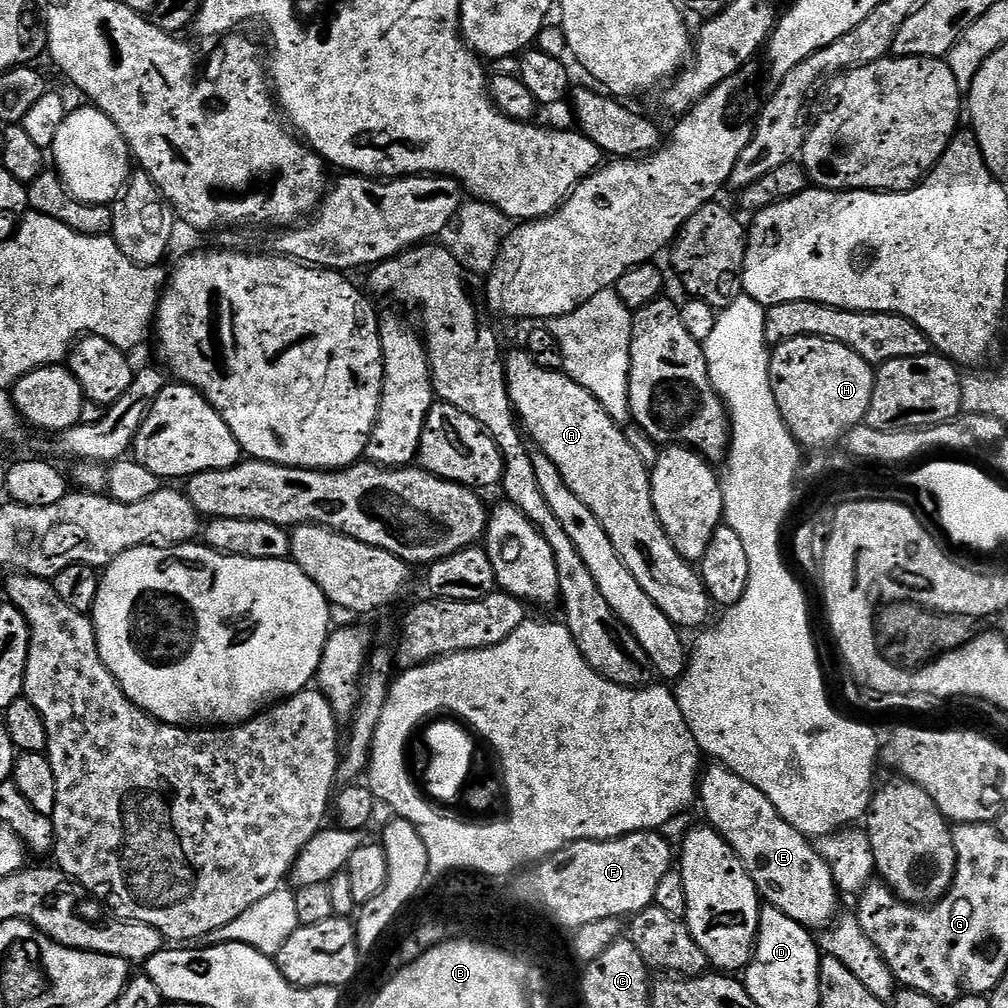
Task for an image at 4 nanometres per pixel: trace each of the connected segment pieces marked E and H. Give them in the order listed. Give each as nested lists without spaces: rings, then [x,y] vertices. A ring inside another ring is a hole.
[[[713,763],[711,767],[705,767],[698,780],[698,804],[708,815],[707,823],[736,851],[756,891],[767,903],[794,918],[803,928],[827,929],[838,916],[838,889],[815,843],[782,819],[758,786],[750,786],[750,782],[738,778],[722,764]]]
[[[803,336],[790,342],[782,342],[771,349],[770,390],[774,390],[774,402],[787,422],[797,444],[809,450],[824,450],[827,444],[836,444],[847,437],[848,431],[865,423],[870,398],[874,394],[876,374],[873,365],[867,364],[854,350],[821,336]]]

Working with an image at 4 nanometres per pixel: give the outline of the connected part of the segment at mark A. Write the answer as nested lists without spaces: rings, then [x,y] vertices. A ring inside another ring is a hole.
[[[526,350],[512,352],[509,356],[507,353],[504,377],[508,383],[512,407],[527,439],[558,468],[558,474],[562,474],[566,486],[570,486],[570,490],[574,490],[574,494],[582,498],[586,506],[590,506],[590,514],[602,522],[602,530],[606,530],[610,542],[614,542],[618,558],[622,558],[626,570],[634,574],[638,586],[650,594],[658,610],[662,610],[662,614],[666,614],[666,618],[670,618],[673,624],[684,630],[703,629],[707,625],[704,623],[708,615],[714,611],[713,602],[704,589],[704,579],[700,577],[699,571],[689,560],[682,558],[678,550],[674,550],[674,542],[670,542],[662,522],[656,516],[649,465],[644,465],[639,450],[624,437],[625,429],[613,422],[598,398],[590,394],[590,390],[578,386],[578,382],[574,382],[563,371],[540,368]]]

